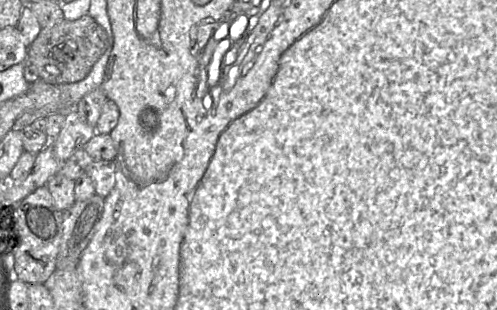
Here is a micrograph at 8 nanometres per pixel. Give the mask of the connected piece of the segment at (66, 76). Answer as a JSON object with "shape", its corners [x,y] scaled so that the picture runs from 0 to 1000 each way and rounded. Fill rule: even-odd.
{"shape":[[[181,52],[153,65],[127,61],[105,87],[82,90],[68,132],[56,148],[54,197],[66,206],[87,261],[121,274],[167,258],[215,155],[211,97]]]}

